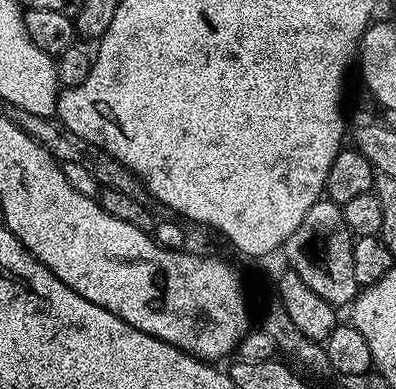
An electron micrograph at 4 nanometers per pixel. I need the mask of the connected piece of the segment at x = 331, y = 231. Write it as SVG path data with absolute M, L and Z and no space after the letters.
M321 200L317 204L313 204L313 208L309 208L309 212L305 212L305 220L301 220L297 232L293 232L293 236L289 236L285 247L286 265L295 270L297 276L301 276L301 280L305 280L305 284L309 284L309 288L313 288L313 292L317 292L317 296L321 296L321 300L325 300L330 306L336 308L342 308L342 306L347 308L355 301L355 297L359 295L361 289L357 284L357 276L353 276L354 247L353 235L345 224L342 205L330 200Z

